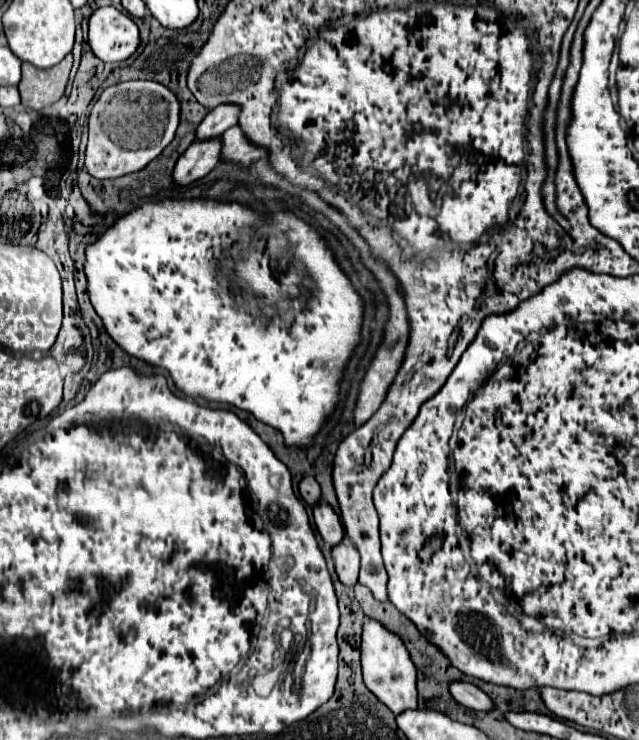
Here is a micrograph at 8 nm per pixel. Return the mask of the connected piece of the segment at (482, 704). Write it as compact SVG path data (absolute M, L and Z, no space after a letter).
M450 681L450 693L452 693L452 697L458 703L462 703L462 705L474 709L474 711L488 711L488 709L492 709L490 697L484 691L480 691L476 685L472 685L472 683Z

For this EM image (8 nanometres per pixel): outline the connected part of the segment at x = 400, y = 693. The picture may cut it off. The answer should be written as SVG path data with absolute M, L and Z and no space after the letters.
M364 619L364 629L362 629L362 673L364 673L364 683L366 687L382 701L386 703L394 715L406 711L406 709L416 709L416 669L414 663L410 661L410 655L406 647L402 645L402 639L396 633L390 633L380 621L374 619Z

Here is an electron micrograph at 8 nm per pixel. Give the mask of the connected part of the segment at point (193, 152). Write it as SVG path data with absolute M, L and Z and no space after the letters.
M218 139L194 141L174 167L174 173L172 173L174 183L180 187L186 187L186 185L192 185L194 181L200 181L216 167L218 157L220 157Z

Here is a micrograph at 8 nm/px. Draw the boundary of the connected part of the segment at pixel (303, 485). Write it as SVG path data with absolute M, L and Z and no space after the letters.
M306 473L306 475L300 479L298 491L300 491L302 499L304 499L308 505L314 505L318 499L322 499L322 495L320 495L320 485L316 483L316 479L314 479L310 473Z

